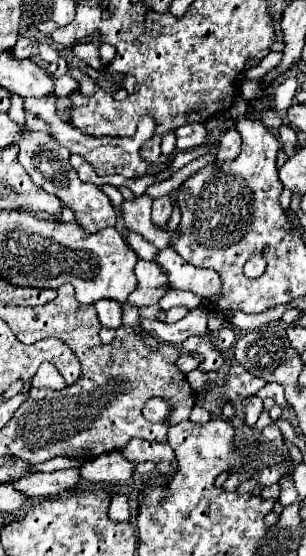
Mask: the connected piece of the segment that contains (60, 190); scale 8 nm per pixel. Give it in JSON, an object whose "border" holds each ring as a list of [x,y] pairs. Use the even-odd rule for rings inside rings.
{"border":[[[27,130],[25,134],[21,134],[23,138],[17,142],[19,146],[19,164],[27,170],[27,174],[31,176],[31,180],[39,186],[43,186],[45,192],[55,194],[63,206],[75,210],[77,214],[77,222],[89,230],[89,232],[101,232],[109,226],[115,226],[115,210],[107,198],[107,194],[97,186],[97,184],[83,184],[77,176],[77,172],[71,168],[69,164],[69,150],[55,144],[45,132],[31,132]]]}

